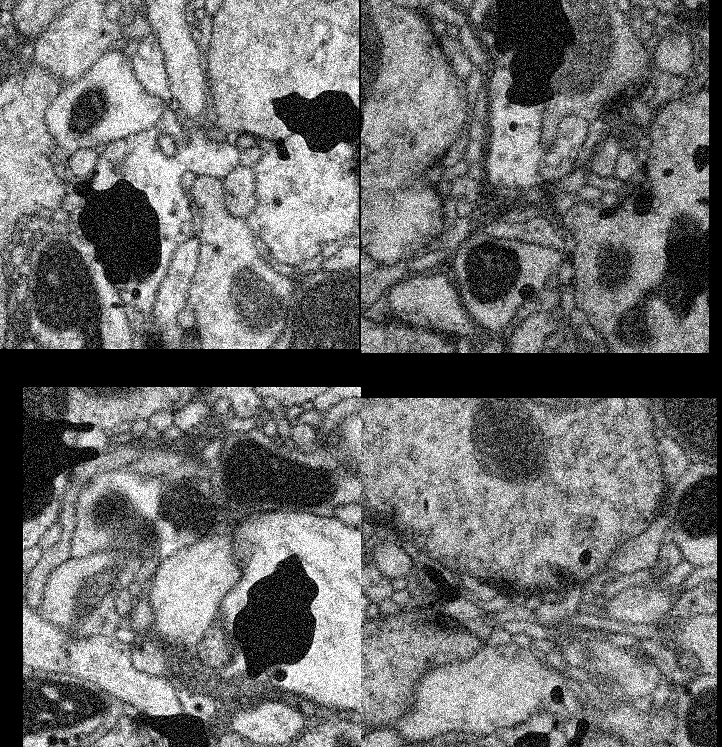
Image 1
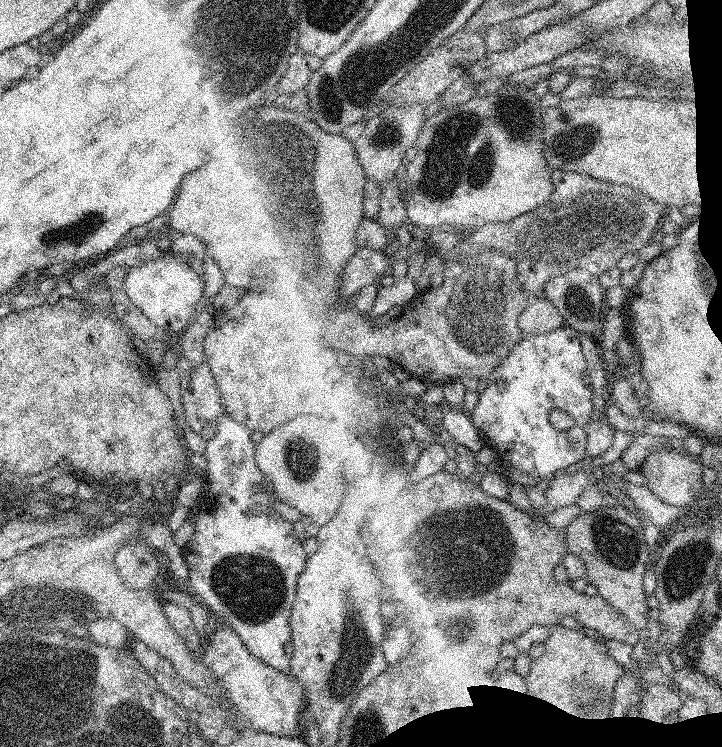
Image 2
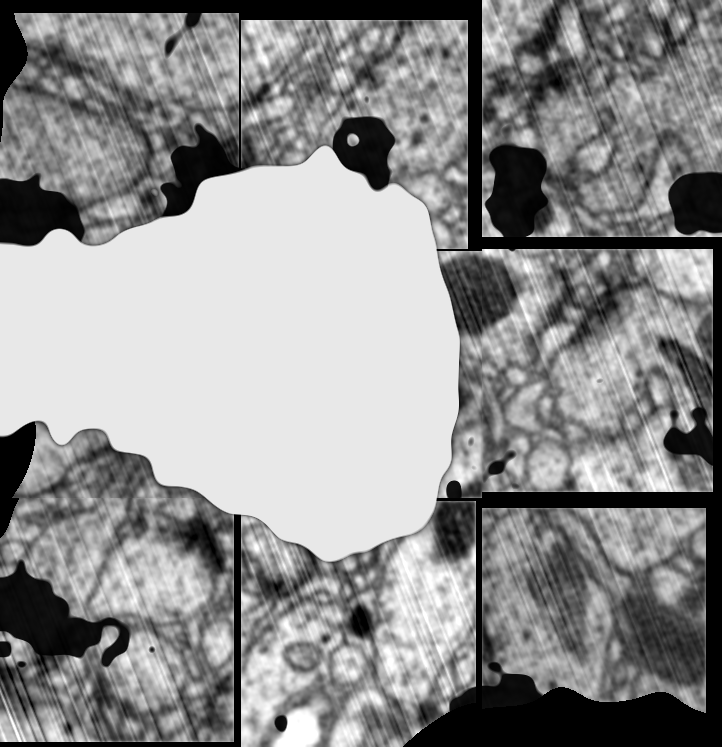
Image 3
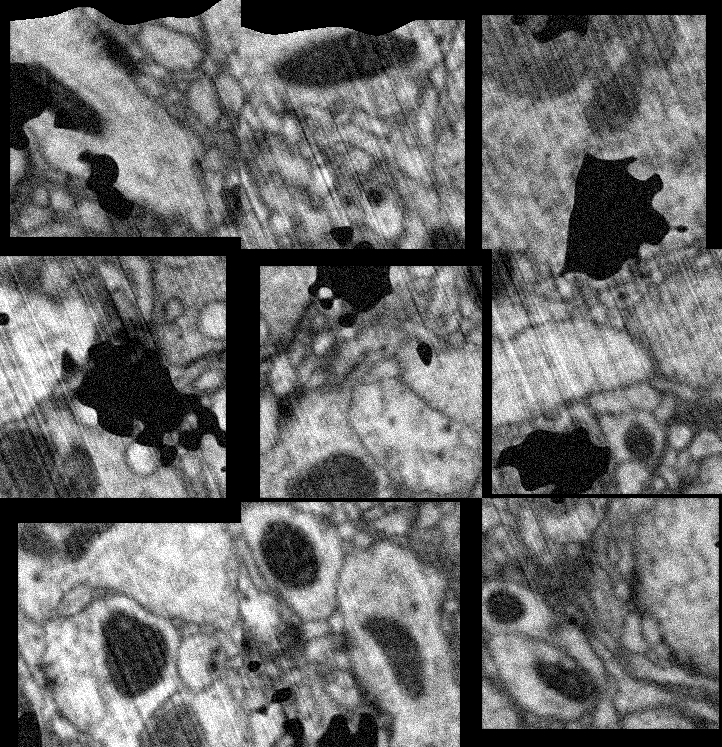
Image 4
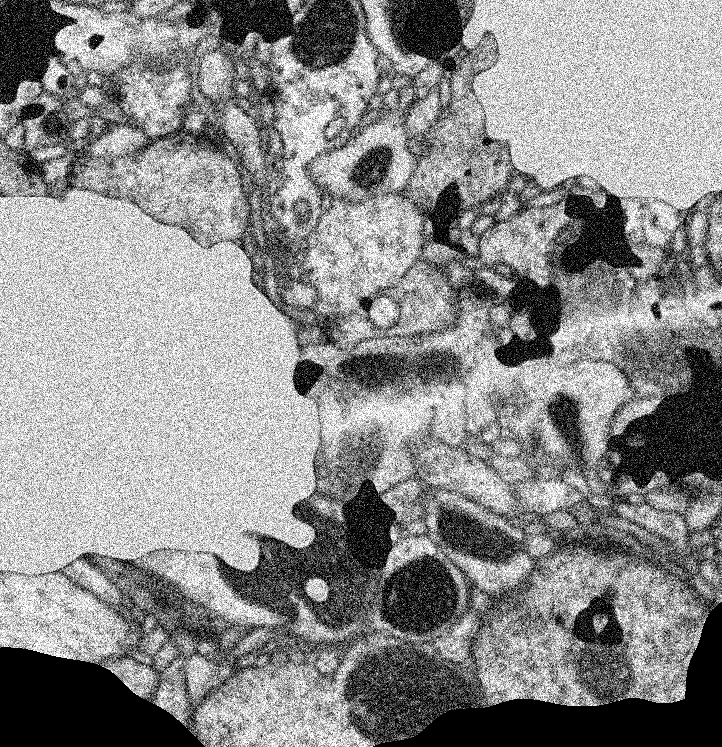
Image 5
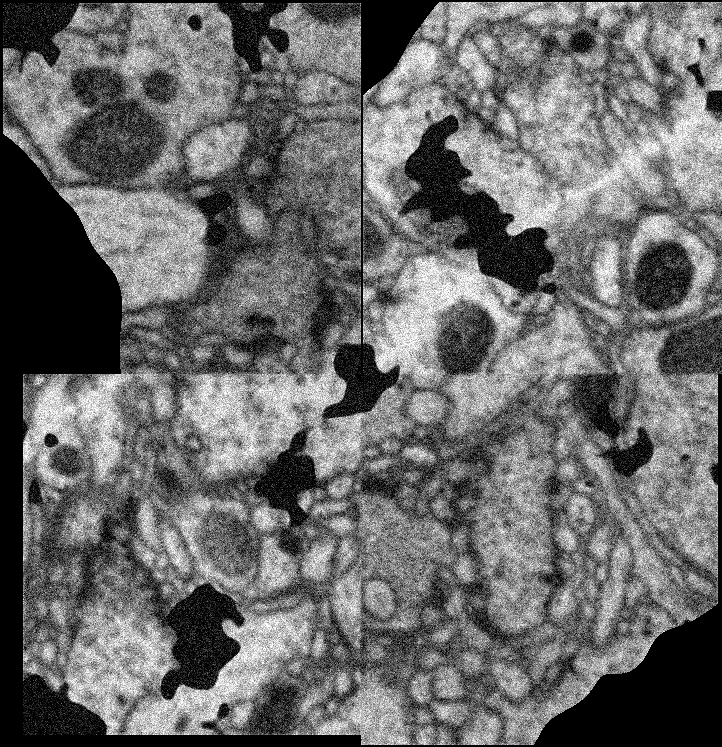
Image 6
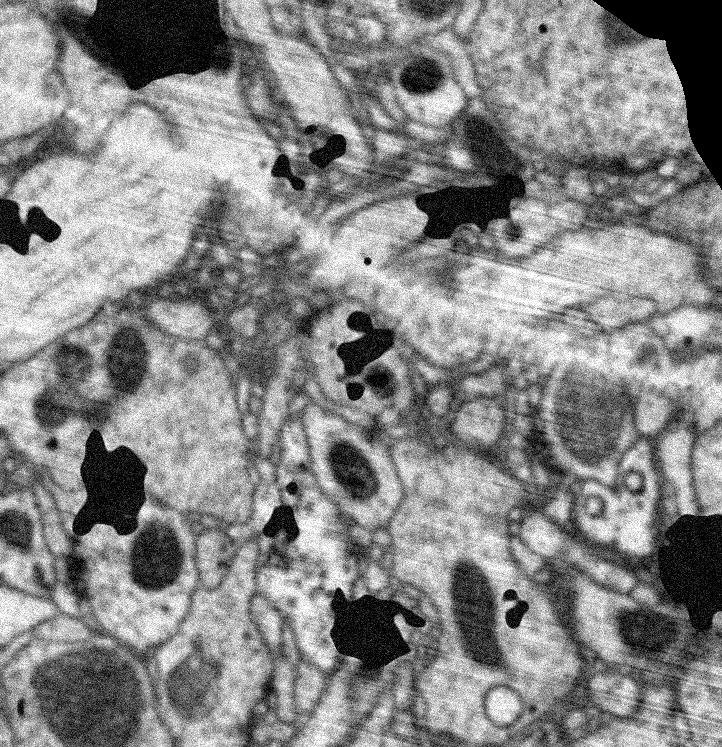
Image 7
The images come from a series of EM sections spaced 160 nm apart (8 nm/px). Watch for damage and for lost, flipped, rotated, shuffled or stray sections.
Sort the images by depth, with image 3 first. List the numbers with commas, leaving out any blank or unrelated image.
3, 6, 4, 7, 1, 5, 2

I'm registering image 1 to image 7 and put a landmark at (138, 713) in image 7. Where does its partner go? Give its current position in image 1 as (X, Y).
(307, 339)

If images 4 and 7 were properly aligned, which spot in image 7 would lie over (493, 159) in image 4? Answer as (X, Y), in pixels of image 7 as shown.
(529, 51)

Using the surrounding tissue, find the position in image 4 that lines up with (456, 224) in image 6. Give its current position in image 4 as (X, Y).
(170, 739)

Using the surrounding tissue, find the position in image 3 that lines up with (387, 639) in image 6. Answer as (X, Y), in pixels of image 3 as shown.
(609, 41)

